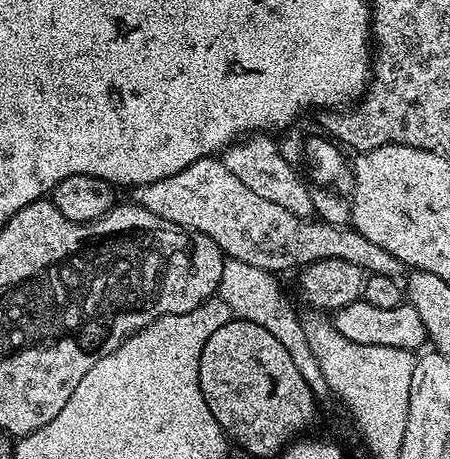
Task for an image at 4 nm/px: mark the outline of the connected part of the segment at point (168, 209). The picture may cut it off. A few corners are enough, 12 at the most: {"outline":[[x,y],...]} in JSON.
{"outline":[[214,156],[133,201],[271,272],[335,258],[398,278],[349,225],[256,196]]}

